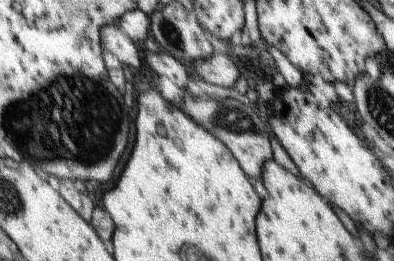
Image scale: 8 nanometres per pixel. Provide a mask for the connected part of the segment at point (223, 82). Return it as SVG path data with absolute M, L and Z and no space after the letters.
M213 53L208 59L193 64L195 72L205 82L221 88L235 88L235 83L240 78L235 61L225 53Z

